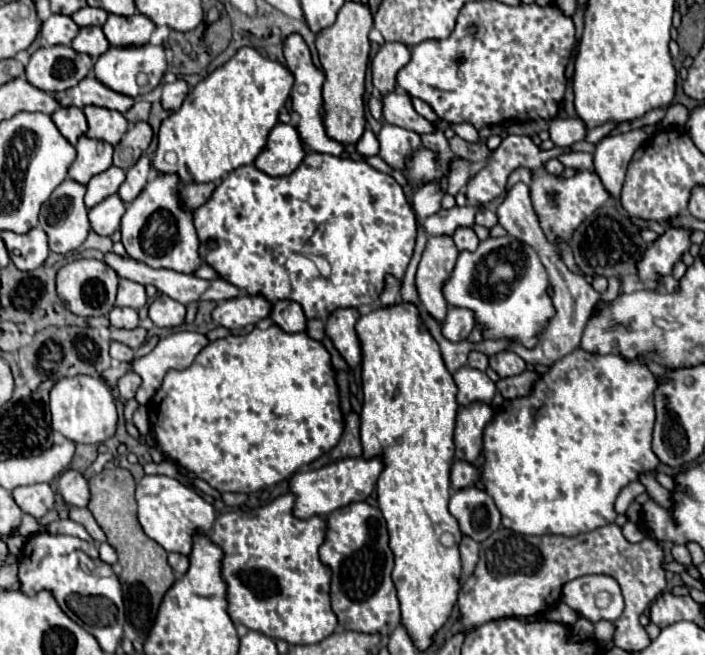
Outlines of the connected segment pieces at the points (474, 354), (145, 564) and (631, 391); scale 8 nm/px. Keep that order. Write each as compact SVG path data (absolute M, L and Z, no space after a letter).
M471 351L469 353L469 361L467 361L469 367L475 367L479 371L485 371L489 367L489 361L487 361L487 355L481 353L481 351Z
M121 467L103 469L97 477L93 477L89 481L89 487L91 487L89 511L97 519L99 527L105 531L109 545L119 555L119 565L123 569L119 575L119 581L123 585L127 619L137 629L137 633L141 637L145 637L147 635L147 617L149 617L149 629L151 629L155 623L155 617L159 613L161 601L163 601L165 593L173 587L177 577L167 563L167 551L159 543L149 539L137 521L133 475Z
M579 347L579 349L571 351L569 355L565 355L565 359L553 363L551 369L541 375L541 379L537 381L537 387L531 391L529 397L515 399L515 401L511 401L511 405L499 409L497 419L493 419L493 423L489 423L489 427L485 427L483 485L501 511L503 527L513 529L521 535L567 535L567 537L573 537L573 535L593 531L597 527L613 523L617 517L613 505L615 505L615 499L617 499L621 487L625 487L629 481L635 481L641 471L653 471L659 465L659 459L651 449L651 433L653 433L653 421L655 421L655 407L653 407L653 387L655 385L657 383L655 383L653 373L639 361L625 359L623 355L613 355L613 353L609 353L609 355L597 353L595 355L595 353L587 353Z

